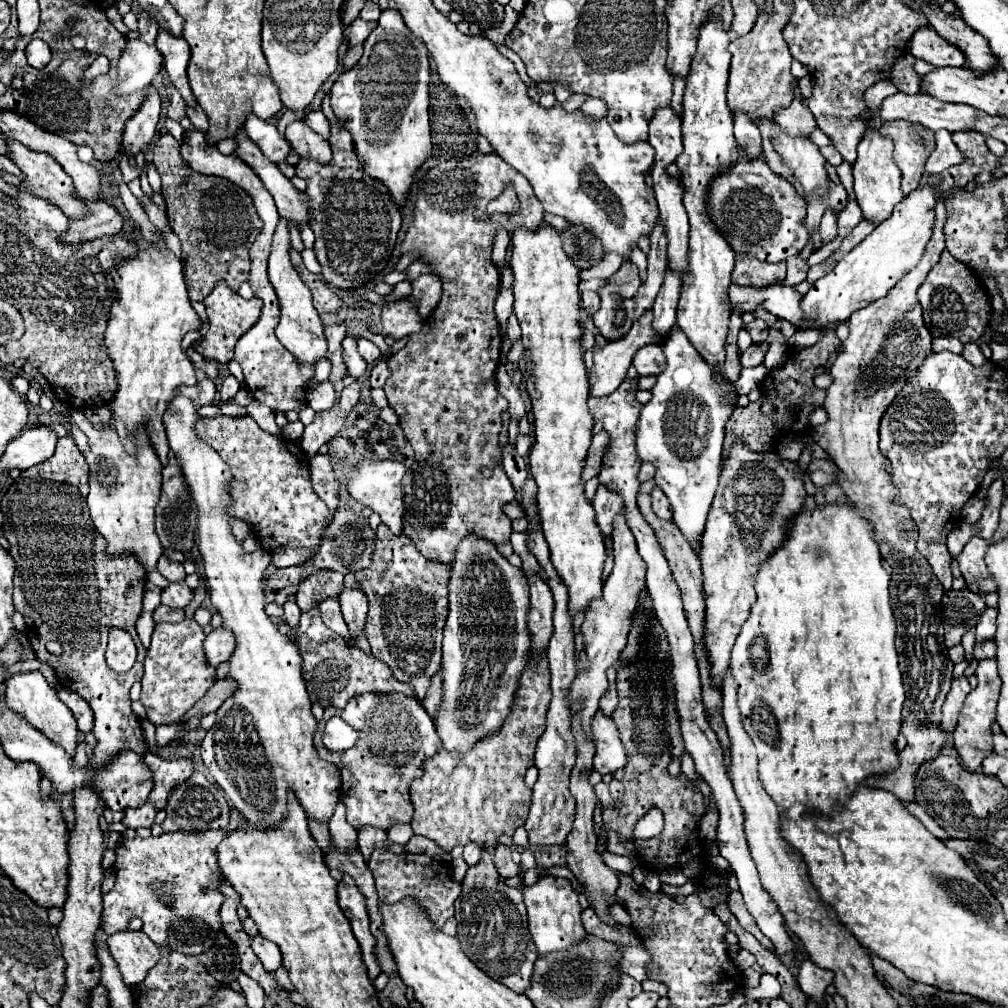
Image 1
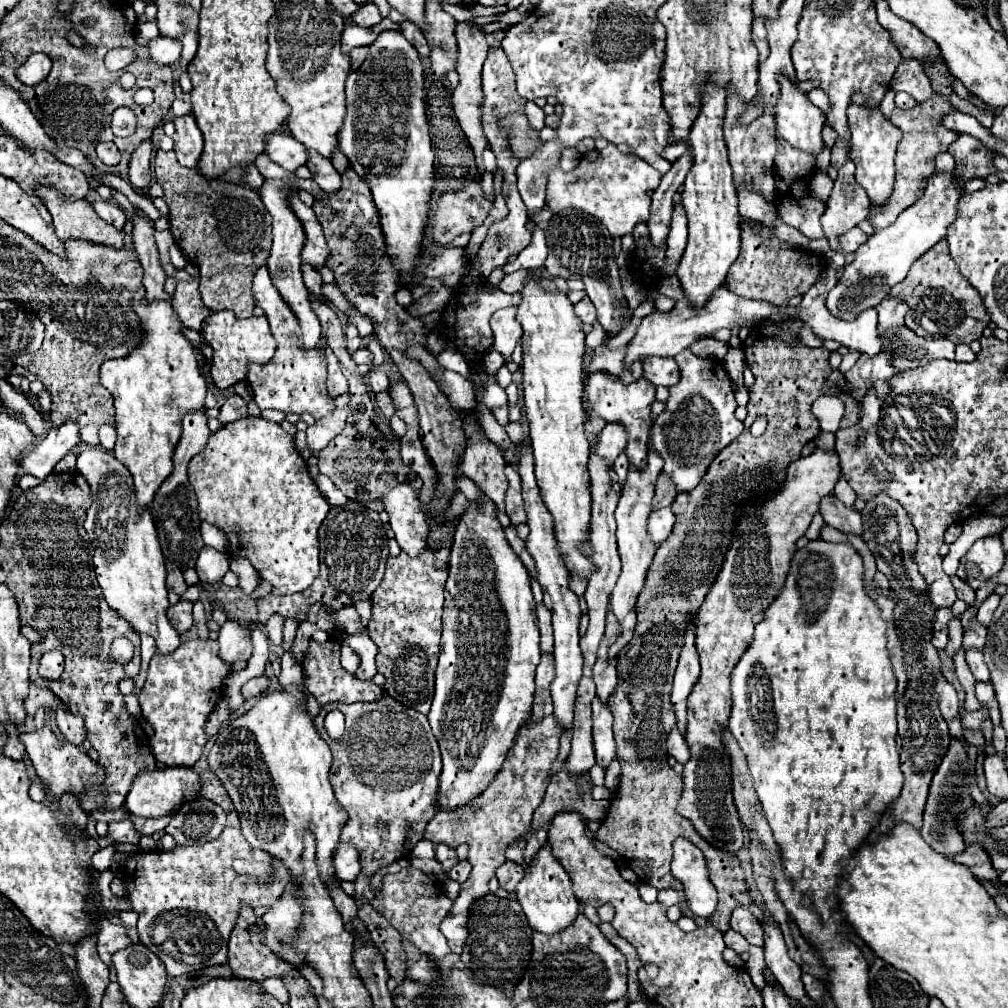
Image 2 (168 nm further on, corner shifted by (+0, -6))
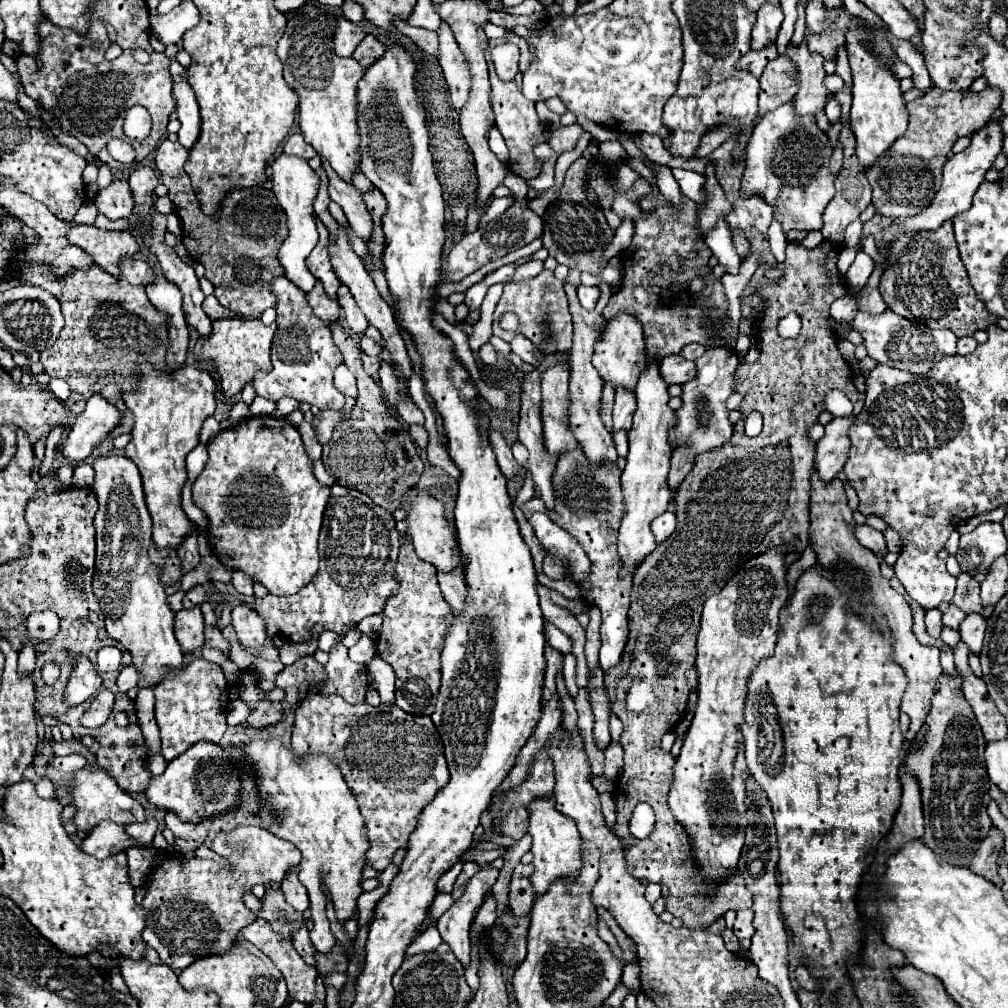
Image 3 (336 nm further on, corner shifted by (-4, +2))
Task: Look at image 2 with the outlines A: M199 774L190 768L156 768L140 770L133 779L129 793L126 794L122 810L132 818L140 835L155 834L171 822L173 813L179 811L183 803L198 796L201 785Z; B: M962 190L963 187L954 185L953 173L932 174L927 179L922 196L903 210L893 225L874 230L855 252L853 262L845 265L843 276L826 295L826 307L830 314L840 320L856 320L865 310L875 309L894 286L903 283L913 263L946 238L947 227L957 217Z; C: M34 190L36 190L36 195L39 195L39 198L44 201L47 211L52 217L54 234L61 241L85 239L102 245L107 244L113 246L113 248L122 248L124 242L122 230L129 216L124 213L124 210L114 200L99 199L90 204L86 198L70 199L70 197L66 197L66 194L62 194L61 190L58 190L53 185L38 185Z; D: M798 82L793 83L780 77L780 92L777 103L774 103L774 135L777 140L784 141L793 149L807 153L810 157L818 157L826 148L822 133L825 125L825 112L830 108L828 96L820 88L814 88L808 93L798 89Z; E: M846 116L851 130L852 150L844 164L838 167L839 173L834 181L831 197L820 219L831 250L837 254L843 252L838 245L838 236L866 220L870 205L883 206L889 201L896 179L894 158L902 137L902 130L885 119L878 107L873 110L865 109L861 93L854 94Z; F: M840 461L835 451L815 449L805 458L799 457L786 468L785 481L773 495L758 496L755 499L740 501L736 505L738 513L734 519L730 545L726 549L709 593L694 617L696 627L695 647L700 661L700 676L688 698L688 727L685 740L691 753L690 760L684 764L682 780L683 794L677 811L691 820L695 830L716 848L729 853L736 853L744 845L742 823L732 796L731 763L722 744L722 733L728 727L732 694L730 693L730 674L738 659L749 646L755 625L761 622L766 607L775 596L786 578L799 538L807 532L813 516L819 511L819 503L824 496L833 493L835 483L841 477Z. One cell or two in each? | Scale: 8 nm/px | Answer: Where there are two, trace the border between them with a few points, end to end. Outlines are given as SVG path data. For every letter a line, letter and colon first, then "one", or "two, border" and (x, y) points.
A: two, border (172, 813), (166, 813), (158, 818), (132, 818)
B: one
C: two, border (92, 204), (94, 211), (103, 220), (121, 231)
D: two, border (807, 93), (807, 97), (824, 112)
E: two, border (849, 155), (855, 166), (854, 178), (856, 183), (864, 191), (870, 204)
F: one

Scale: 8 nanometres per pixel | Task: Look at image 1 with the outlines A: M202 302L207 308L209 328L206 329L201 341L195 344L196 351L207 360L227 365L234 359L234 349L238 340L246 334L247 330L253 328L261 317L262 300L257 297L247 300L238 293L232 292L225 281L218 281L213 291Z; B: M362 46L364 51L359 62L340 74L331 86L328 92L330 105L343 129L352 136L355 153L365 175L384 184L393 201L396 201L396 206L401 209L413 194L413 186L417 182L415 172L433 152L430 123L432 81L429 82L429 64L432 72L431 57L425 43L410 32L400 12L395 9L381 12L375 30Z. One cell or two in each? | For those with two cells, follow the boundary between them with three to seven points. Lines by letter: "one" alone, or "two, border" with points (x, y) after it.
A: one
B: one

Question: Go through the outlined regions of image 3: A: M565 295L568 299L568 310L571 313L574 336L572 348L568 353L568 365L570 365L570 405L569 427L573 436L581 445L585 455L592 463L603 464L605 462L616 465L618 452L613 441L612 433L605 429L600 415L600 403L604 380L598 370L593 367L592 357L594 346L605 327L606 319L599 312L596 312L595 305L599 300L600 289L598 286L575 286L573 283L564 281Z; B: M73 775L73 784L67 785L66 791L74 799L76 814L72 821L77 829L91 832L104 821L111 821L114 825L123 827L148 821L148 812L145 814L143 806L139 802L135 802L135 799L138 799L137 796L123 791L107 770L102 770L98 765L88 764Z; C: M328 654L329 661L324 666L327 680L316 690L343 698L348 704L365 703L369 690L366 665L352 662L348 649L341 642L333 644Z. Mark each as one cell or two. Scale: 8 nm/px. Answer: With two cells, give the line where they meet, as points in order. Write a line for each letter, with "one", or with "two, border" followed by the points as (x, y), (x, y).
A: two, border (578, 287), (578, 301), (587, 309), (594, 309)
B: one
C: one

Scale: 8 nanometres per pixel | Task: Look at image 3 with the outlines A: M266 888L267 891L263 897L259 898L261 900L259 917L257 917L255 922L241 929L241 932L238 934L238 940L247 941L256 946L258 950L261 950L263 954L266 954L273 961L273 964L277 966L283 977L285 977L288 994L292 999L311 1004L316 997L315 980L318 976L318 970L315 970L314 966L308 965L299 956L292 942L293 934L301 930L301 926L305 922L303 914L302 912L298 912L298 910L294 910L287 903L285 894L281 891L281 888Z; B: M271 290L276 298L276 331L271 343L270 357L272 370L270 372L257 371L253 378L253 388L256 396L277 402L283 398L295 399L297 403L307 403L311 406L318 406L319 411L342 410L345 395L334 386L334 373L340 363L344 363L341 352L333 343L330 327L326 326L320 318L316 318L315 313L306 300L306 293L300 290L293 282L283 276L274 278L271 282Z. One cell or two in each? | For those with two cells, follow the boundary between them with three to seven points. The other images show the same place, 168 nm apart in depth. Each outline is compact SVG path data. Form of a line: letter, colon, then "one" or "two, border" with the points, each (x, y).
A: two, border (258, 917), (263, 918), (281, 938), (292, 940)
B: one

